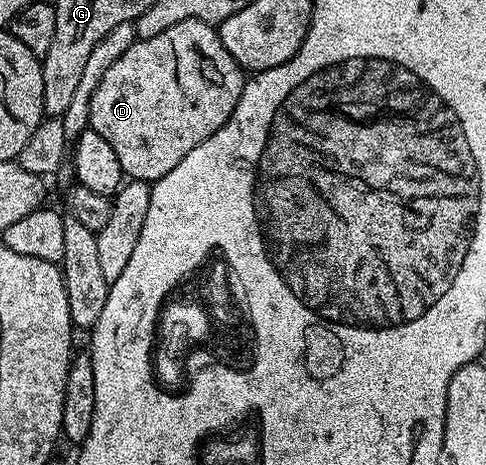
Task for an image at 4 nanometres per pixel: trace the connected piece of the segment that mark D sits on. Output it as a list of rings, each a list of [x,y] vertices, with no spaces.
[[[182,20],[182,24],[174,24],[174,28],[166,28],[166,32],[160,33],[159,36],[137,40],[133,46],[126,48],[126,52],[122,52],[122,57],[112,67],[106,68],[106,76],[102,76],[102,84],[94,88],[94,96],[90,100],[88,124],[90,129],[98,132],[98,136],[106,139],[106,144],[110,144],[110,148],[114,148],[114,156],[118,156],[118,164],[124,169],[129,179],[151,184],[157,182],[162,176],[166,176],[166,172],[170,172],[170,168],[174,168],[174,164],[178,164],[178,160],[182,160],[186,152],[198,148],[202,140],[206,140],[214,132],[218,132],[218,128],[226,124],[226,120],[232,115],[242,96],[245,81],[245,71],[236,63],[234,56],[226,52],[226,44],[222,44],[215,25],[198,20]]]

